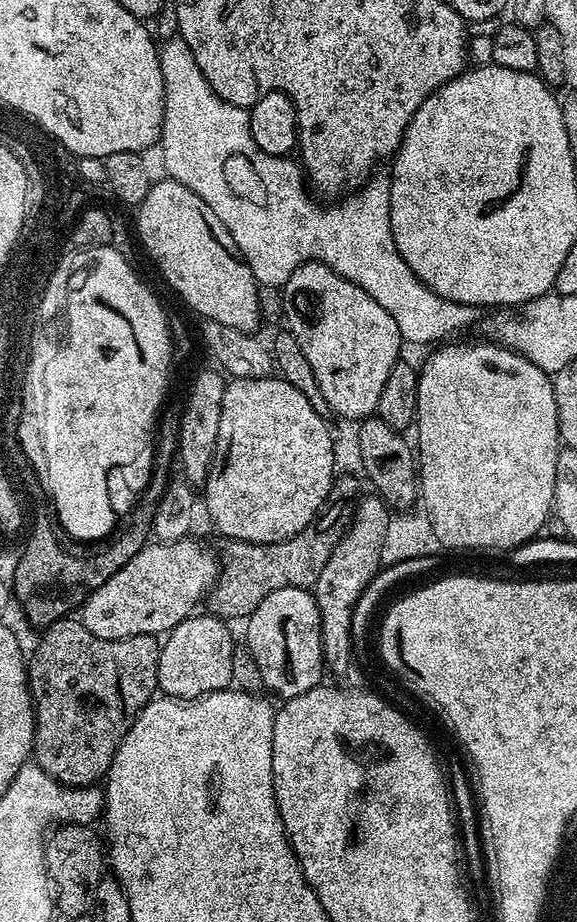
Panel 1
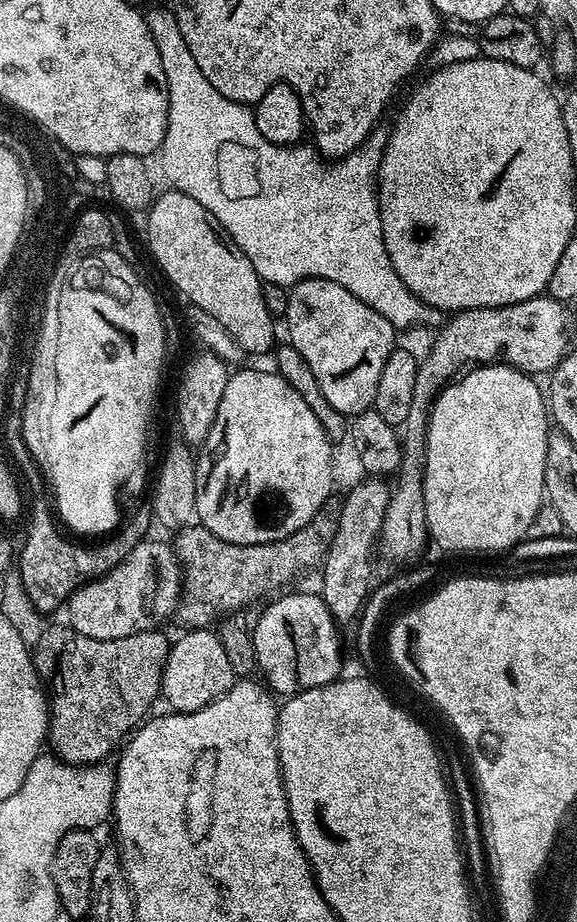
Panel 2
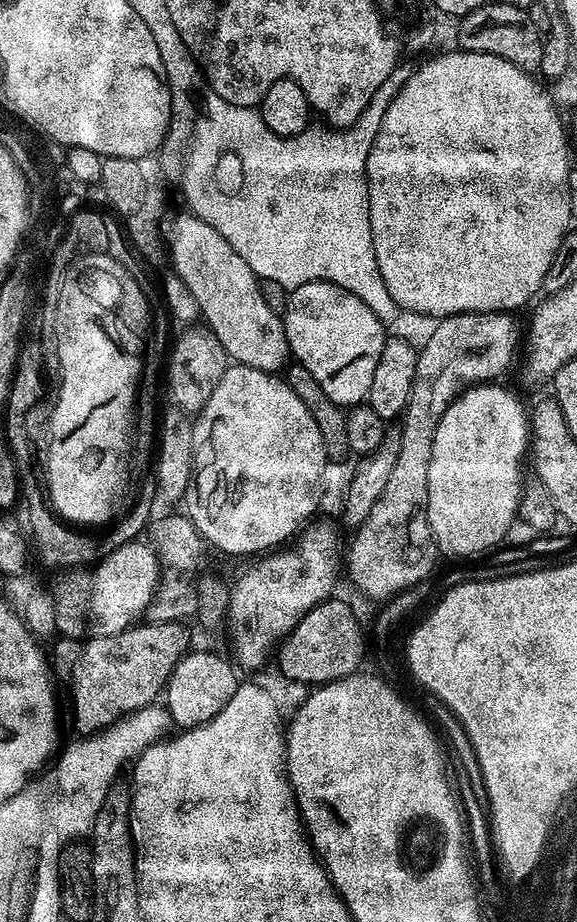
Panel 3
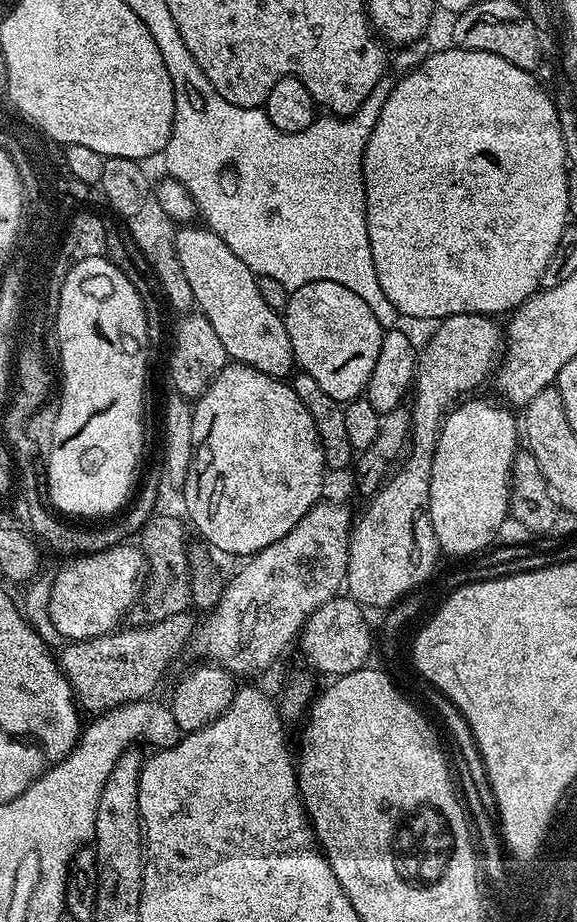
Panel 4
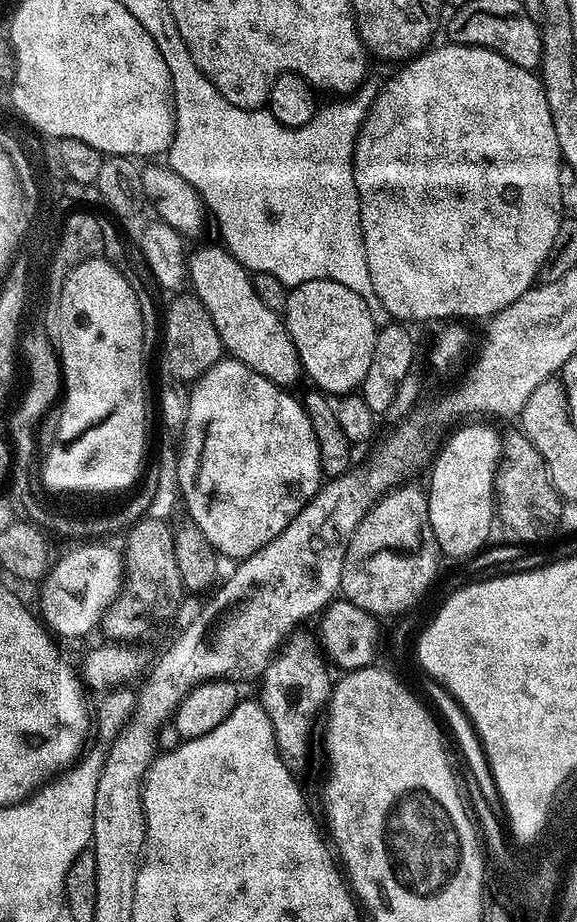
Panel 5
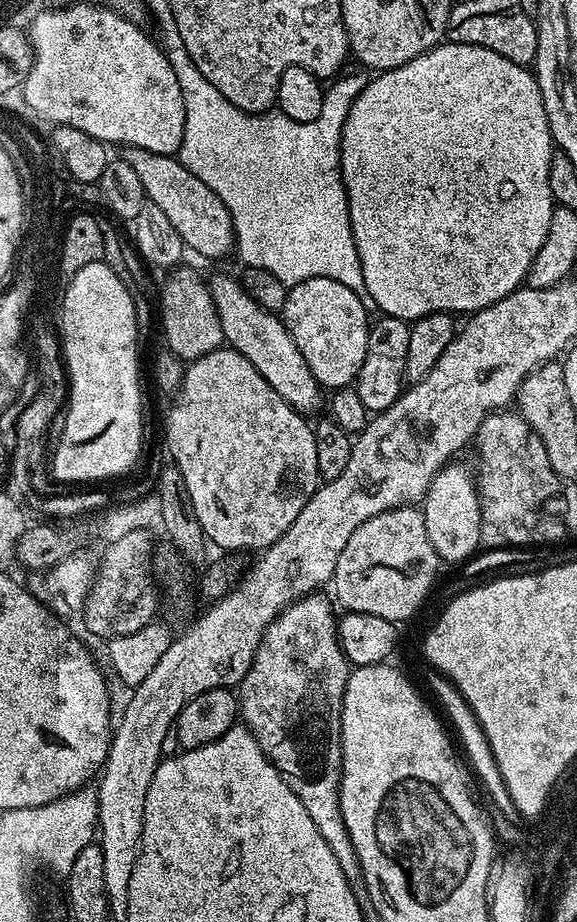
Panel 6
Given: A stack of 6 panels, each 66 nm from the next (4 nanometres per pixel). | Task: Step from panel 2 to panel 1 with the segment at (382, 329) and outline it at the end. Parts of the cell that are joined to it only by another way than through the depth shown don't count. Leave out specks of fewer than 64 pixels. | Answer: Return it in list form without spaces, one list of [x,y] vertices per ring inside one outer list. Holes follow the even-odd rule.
[[[308,260],[300,264],[290,274],[290,278],[282,286],[284,298],[284,315],[287,331],[292,332],[302,346],[306,359],[317,378],[318,388],[329,402],[333,413],[338,417],[345,416],[353,422],[361,422],[371,417],[378,406],[378,398],[382,398],[382,386],[386,386],[386,378],[390,378],[390,370],[401,359],[402,341],[398,322],[362,290],[362,286],[354,286],[342,274],[335,272],[330,266],[318,260]]]

